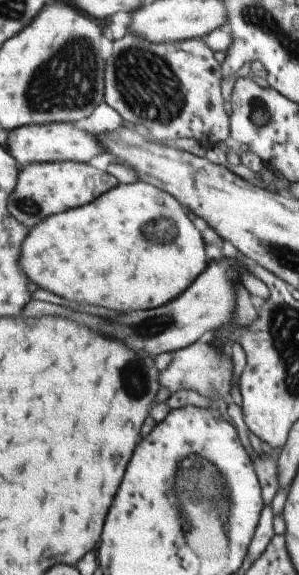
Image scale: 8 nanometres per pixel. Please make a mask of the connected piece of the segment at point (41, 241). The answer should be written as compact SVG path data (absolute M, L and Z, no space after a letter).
M133 182L131 184L118 184L116 187L105 191L99 195L95 201L91 201L81 207L75 209L67 209L63 213L57 215L49 215L43 221L39 221L33 229L27 231L27 237L23 239L21 247L19 247L19 267L23 271L23 275L33 281L37 287L51 291L53 295L67 299L71 303L79 303L79 305L95 305L95 307L107 307L107 309L115 309L115 311L137 311L137 309L151 310L157 308L171 299L175 299L193 283L199 276L201 271L205 271L208 265L205 256L205 247L203 241L199 237L200 230L195 228L192 223L192 217L184 210L184 208L165 191L161 191L159 187L153 187L149 183Z

